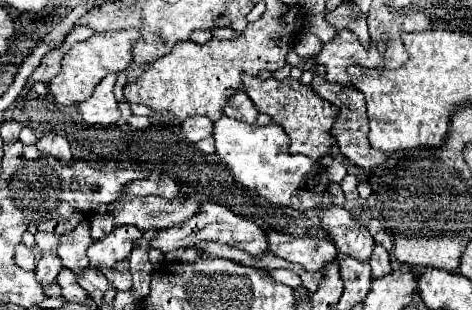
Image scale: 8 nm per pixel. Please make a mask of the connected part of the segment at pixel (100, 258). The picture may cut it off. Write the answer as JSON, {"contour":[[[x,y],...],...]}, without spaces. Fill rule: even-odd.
{"contour":[[[120,226],[114,228],[112,234],[108,234],[104,240],[94,242],[88,248],[88,258],[90,258],[90,266],[96,268],[98,264],[104,264],[108,268],[112,268],[118,260],[124,260],[130,256],[134,242],[142,236],[142,230],[138,230],[136,226]]]}

